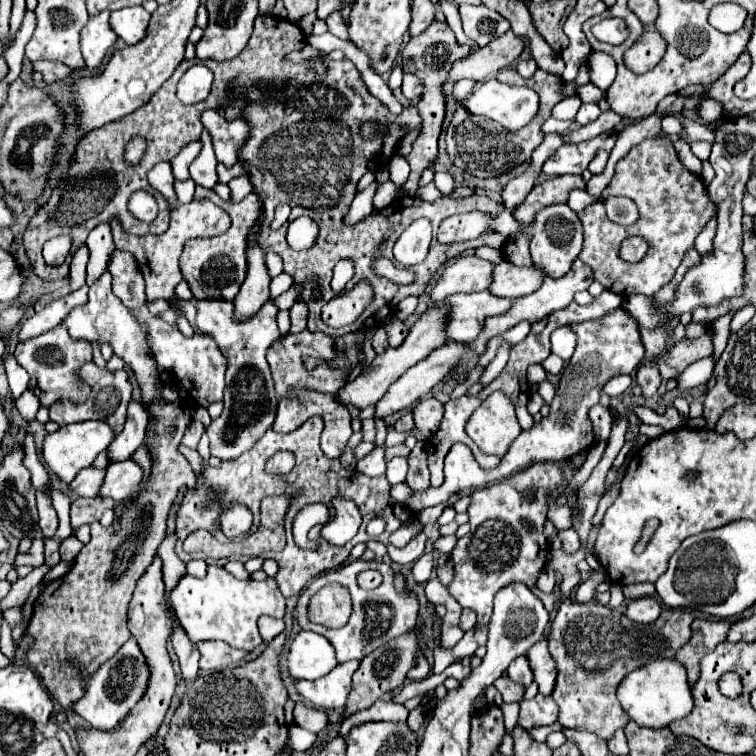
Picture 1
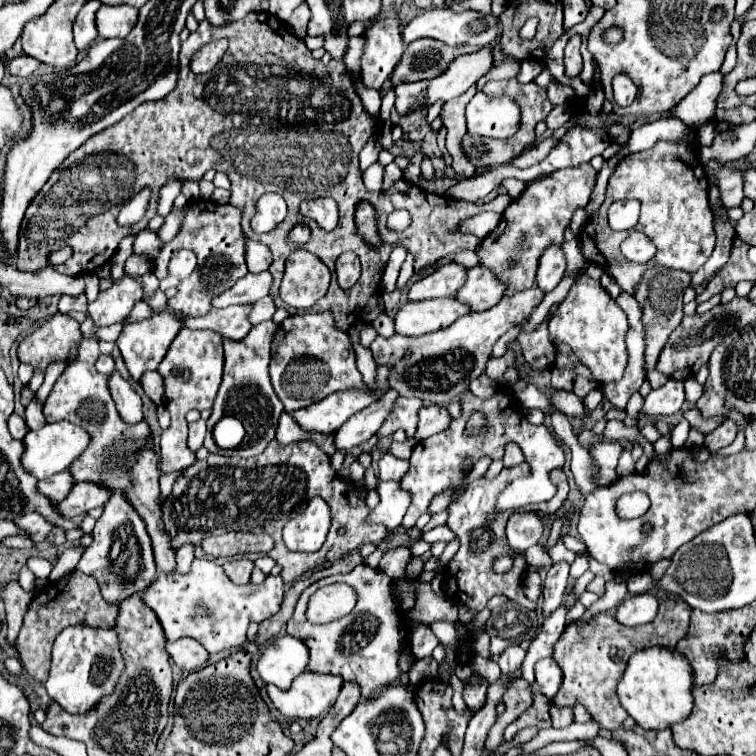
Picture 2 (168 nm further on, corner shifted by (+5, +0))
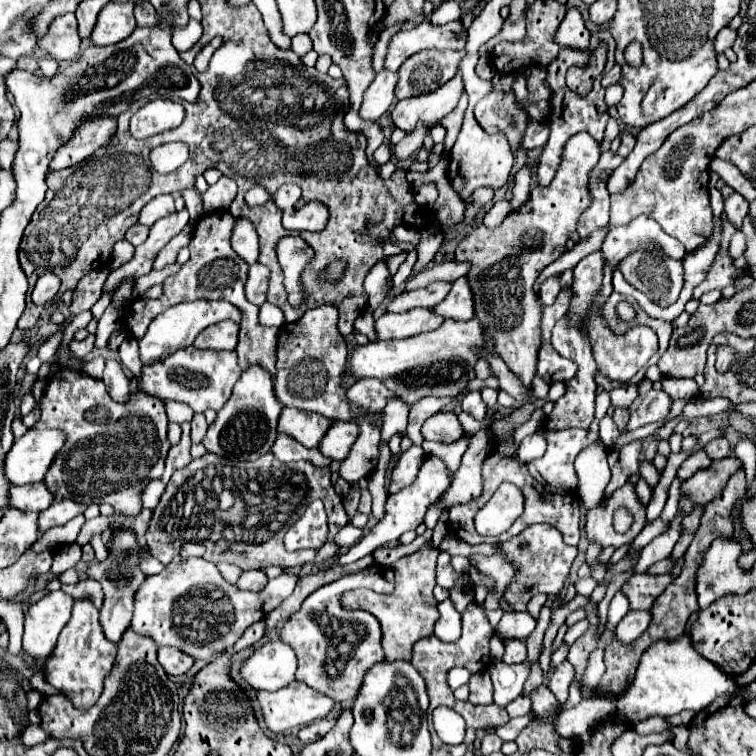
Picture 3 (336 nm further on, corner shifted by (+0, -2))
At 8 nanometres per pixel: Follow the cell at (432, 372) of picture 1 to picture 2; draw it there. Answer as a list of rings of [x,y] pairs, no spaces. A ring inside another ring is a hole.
[[[389,391],[379,401],[371,403],[369,407],[361,409],[359,413],[355,413],[347,423],[343,423],[339,427],[339,431],[335,431],[335,449],[349,451],[349,449],[365,443],[367,439],[371,439],[375,435],[375,431],[387,419],[387,415],[391,413],[395,399],[397,399],[397,393]]]

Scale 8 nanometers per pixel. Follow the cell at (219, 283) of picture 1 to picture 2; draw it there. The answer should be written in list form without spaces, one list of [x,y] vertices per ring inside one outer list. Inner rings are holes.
[[[193,201],[185,209],[185,223],[177,235],[177,243],[191,249],[197,255],[195,271],[183,279],[177,287],[177,295],[167,301],[173,311],[199,317],[211,311],[211,301],[235,285],[237,279],[245,277],[245,237],[241,231],[241,209],[233,205],[217,205],[211,201]]]

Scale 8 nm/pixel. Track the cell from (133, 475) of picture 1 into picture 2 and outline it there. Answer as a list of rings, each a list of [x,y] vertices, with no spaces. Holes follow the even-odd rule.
[[[77,483],[71,493],[57,503],[57,511],[61,517],[73,519],[85,515],[89,509],[103,507],[111,497],[111,491],[99,483]]]

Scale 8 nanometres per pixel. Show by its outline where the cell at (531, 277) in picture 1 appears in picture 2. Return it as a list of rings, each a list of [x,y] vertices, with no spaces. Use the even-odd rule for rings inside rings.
[[[481,265],[467,269],[467,281],[455,293],[457,301],[463,301],[471,307],[471,311],[485,311],[491,309],[495,303],[501,301],[507,285],[501,283],[493,273]]]

